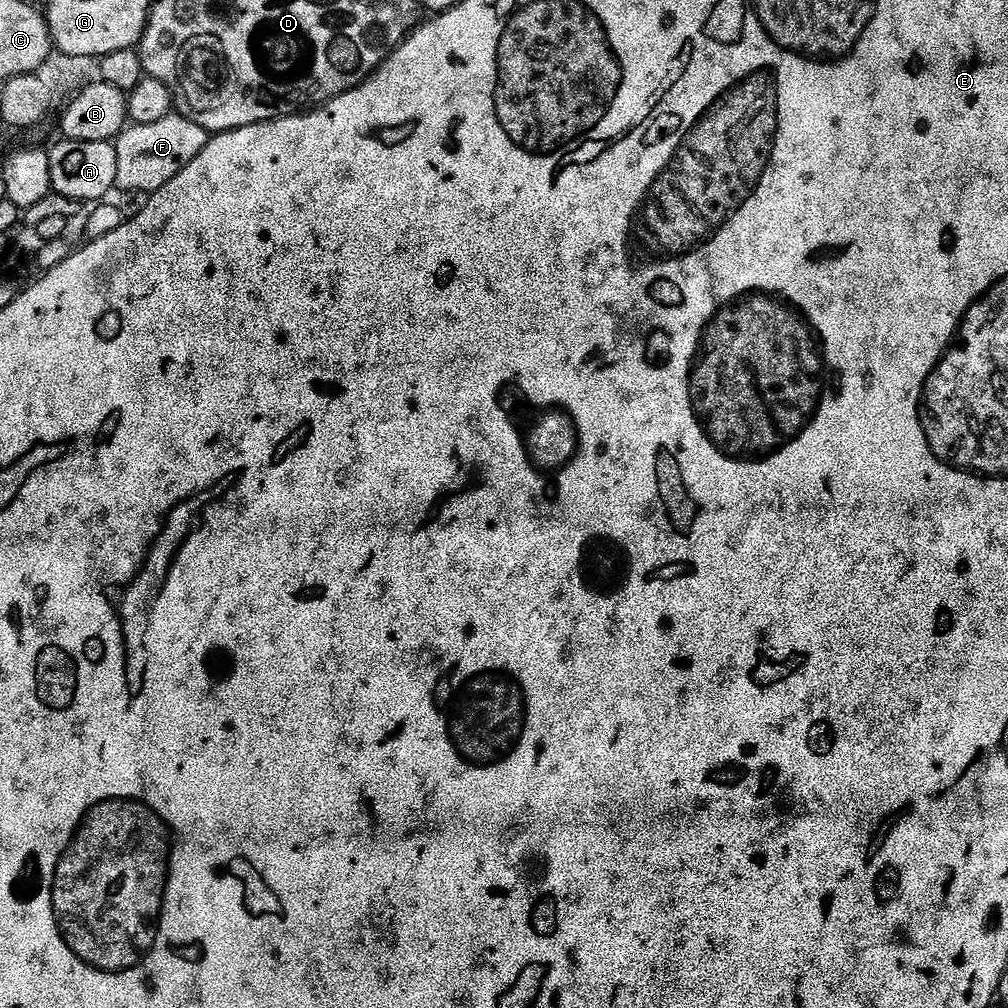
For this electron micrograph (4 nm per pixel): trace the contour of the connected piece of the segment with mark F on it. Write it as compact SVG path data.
M173 114L162 118L162 122L132 124L116 137L114 143L118 154L118 178L116 188L124 192L157 192L174 174L178 174L200 151L208 145L210 133L198 122L185 116Z

